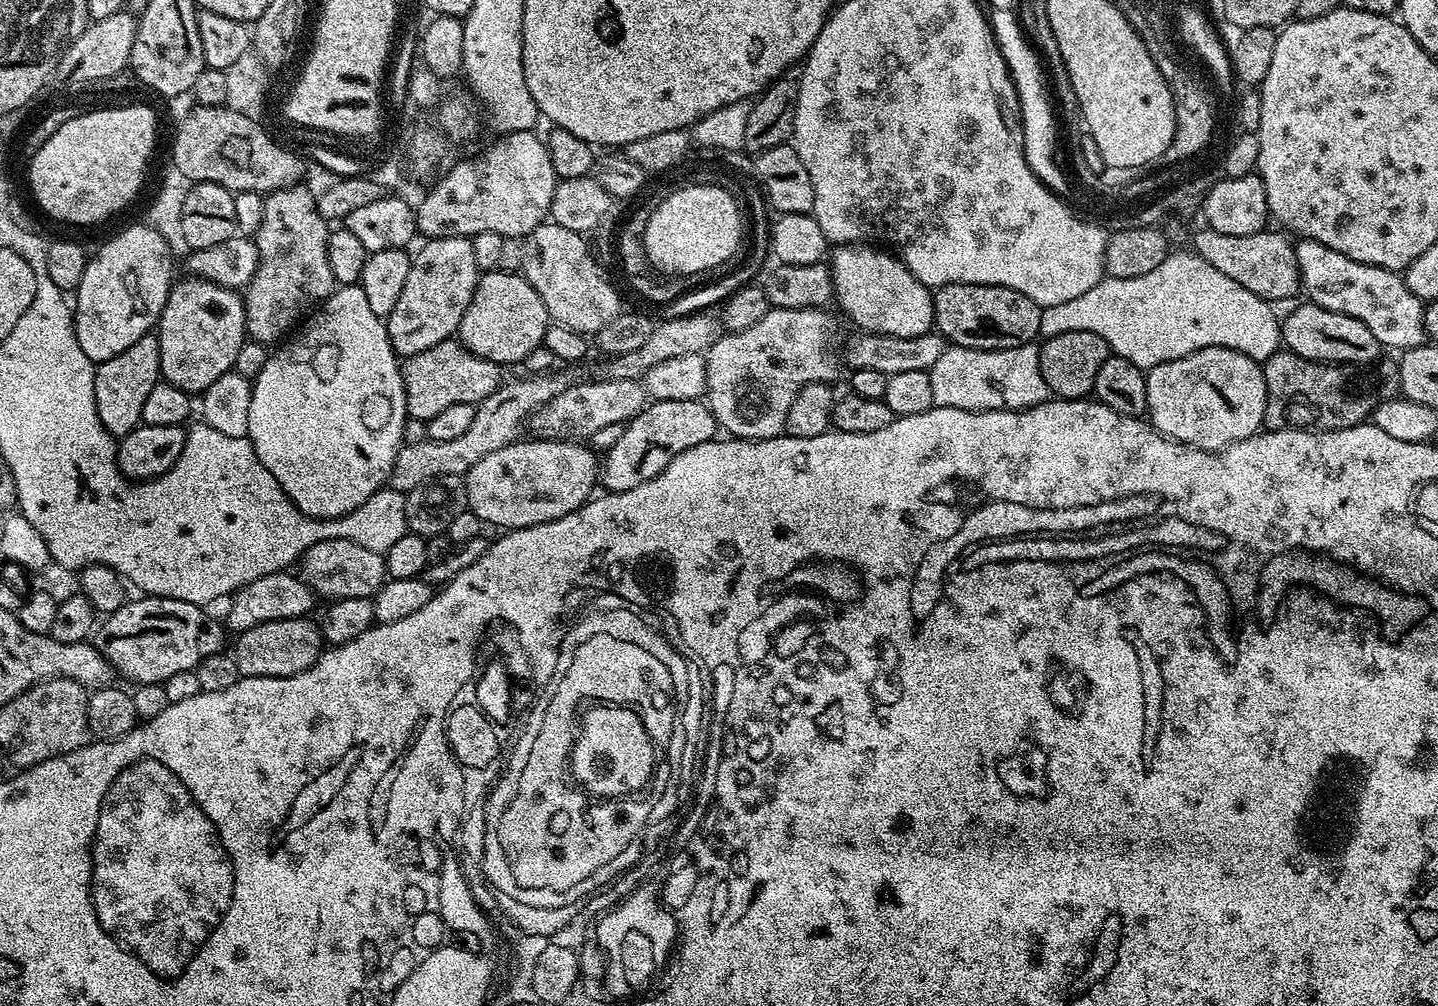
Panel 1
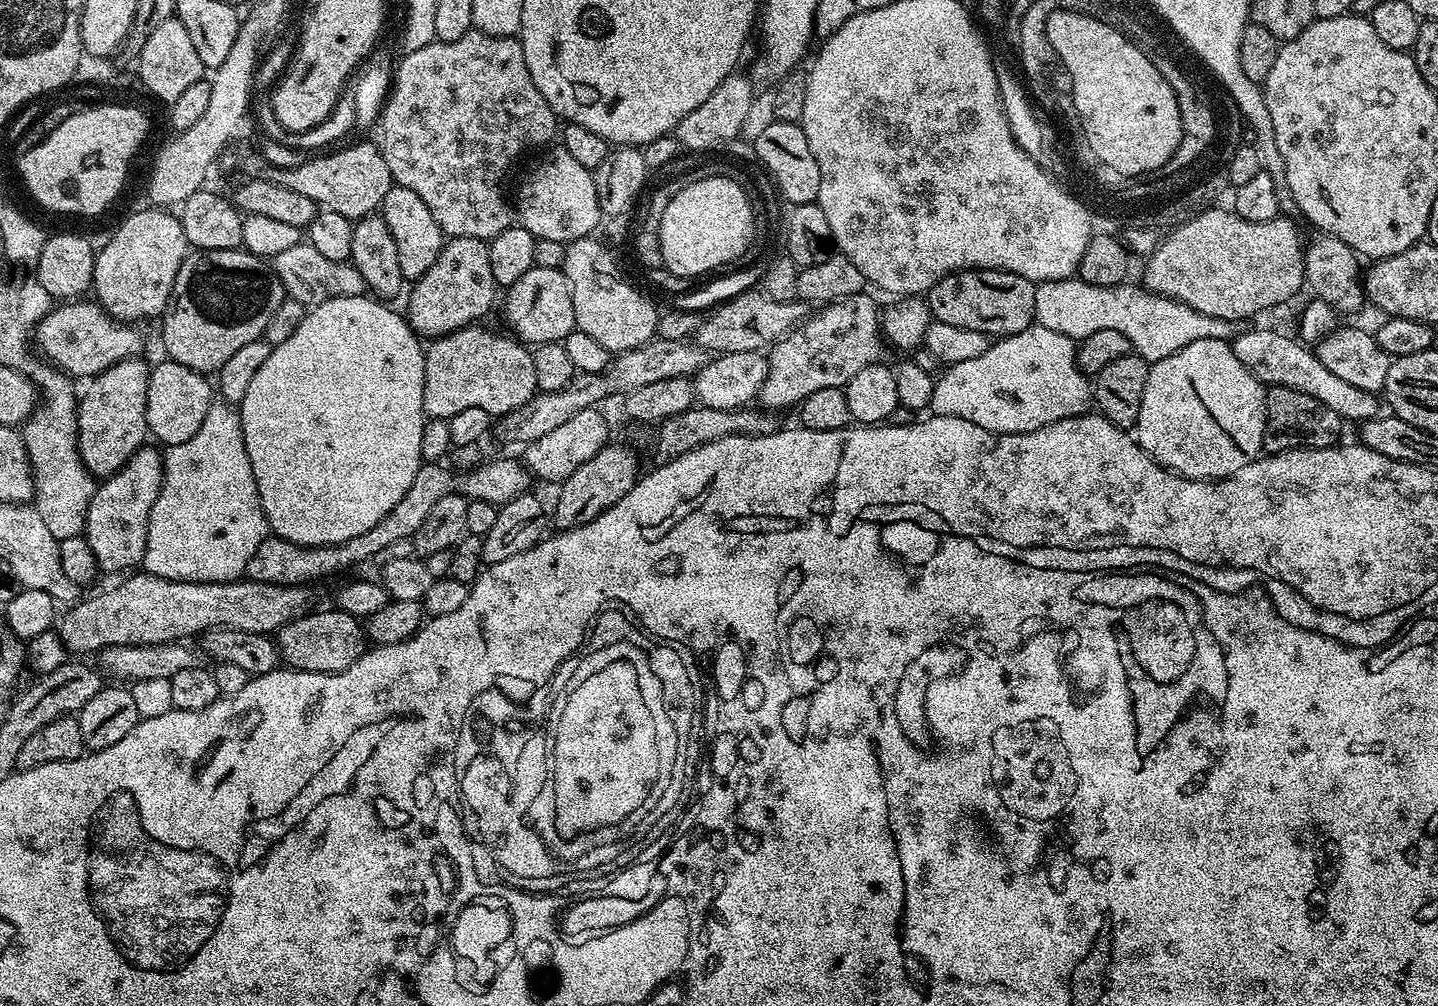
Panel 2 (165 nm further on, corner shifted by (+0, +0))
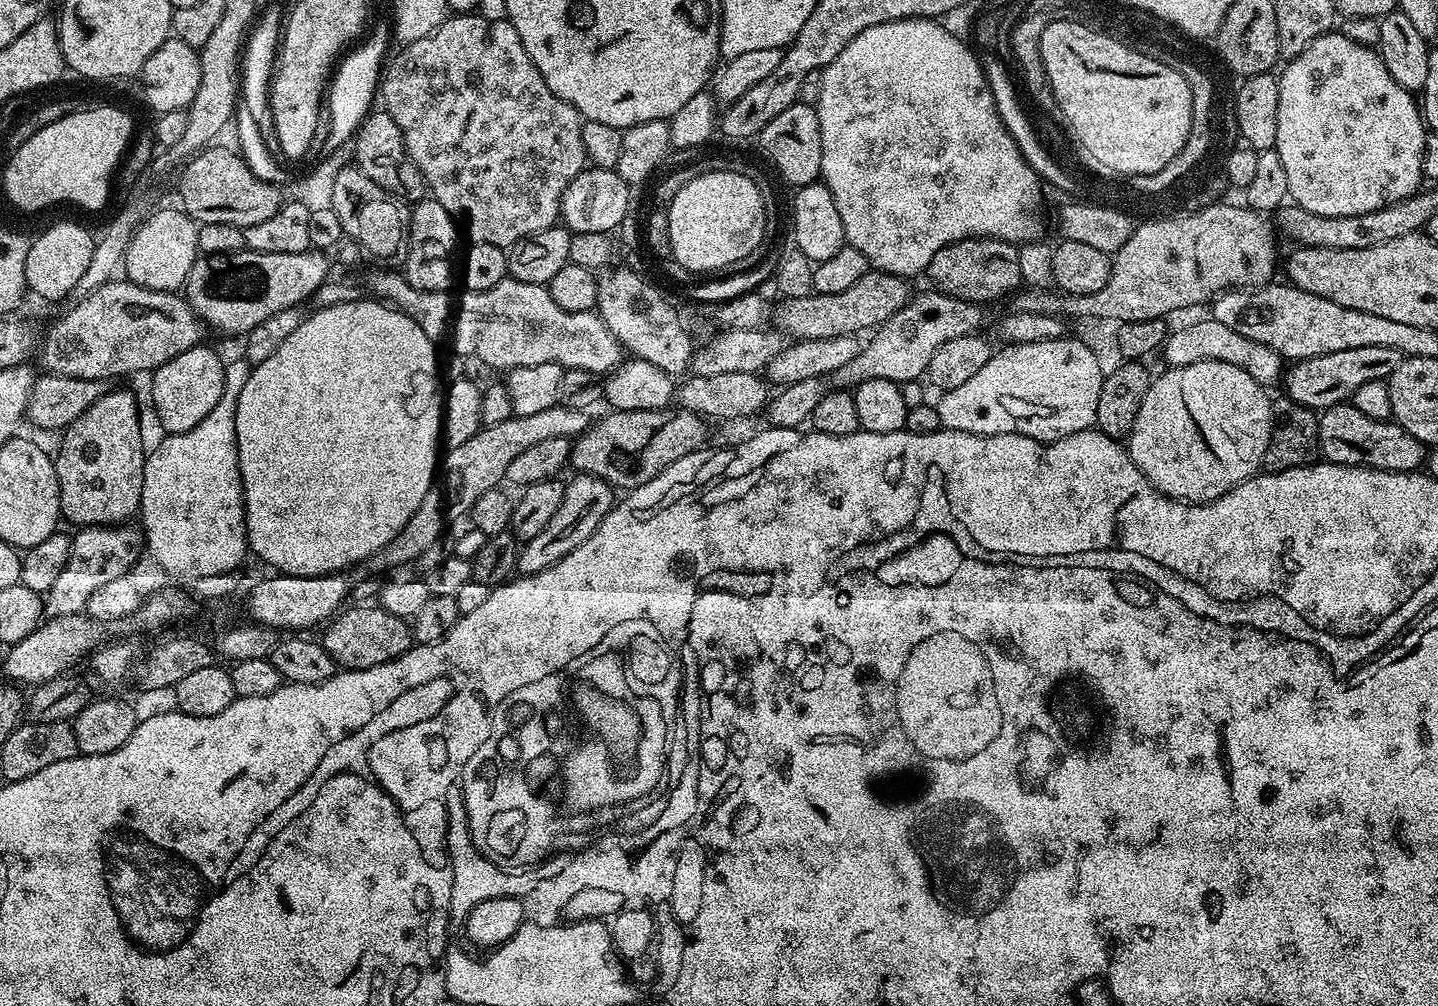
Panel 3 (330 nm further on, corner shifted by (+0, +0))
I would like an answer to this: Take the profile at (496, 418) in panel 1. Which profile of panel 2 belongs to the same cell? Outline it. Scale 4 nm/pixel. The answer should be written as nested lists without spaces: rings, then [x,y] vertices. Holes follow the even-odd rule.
[[[653,338],[648,344],[635,348],[629,352],[621,352],[609,363],[605,372],[598,374],[580,374],[571,380],[564,389],[557,392],[540,392],[526,402],[526,406],[518,406],[518,410],[507,412],[499,417],[494,424],[494,436],[500,440],[517,440],[520,446],[527,446],[542,434],[550,434],[562,422],[567,422],[578,410],[586,410],[599,405],[599,400],[607,396],[616,396],[619,392],[630,394],[642,386],[650,386],[653,382],[662,382],[666,378],[678,378],[679,376],[695,377],[701,372],[710,359],[709,353],[687,339],[670,341]]]

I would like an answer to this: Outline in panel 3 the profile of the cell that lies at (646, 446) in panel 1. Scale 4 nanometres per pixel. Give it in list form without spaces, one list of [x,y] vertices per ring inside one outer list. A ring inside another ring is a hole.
[[[576,474],[573,477],[572,481],[569,479],[565,483],[562,506],[558,506],[558,514],[554,514],[554,518],[546,522],[546,530],[542,530],[538,538],[530,538],[519,545],[516,554],[516,572],[519,575],[533,576],[554,566],[554,562],[570,554],[570,550],[582,546],[582,542],[586,542],[586,538],[594,534],[602,518],[606,518],[611,510],[614,503],[614,489],[611,484],[587,474]]]

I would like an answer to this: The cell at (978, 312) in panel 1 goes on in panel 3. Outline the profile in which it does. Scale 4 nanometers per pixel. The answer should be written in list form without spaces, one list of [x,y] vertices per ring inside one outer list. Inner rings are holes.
[[[973,238],[959,240],[934,254],[926,273],[935,287],[948,296],[989,306],[1003,296],[1011,297],[1021,287],[1020,248],[1006,240]]]

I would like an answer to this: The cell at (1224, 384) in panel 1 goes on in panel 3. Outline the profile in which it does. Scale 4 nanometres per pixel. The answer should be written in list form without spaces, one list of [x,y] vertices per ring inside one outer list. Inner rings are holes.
[[[1199,360],[1190,366],[1181,368],[1168,368],[1160,377],[1153,379],[1146,390],[1146,398],[1142,398],[1142,407],[1138,409],[1138,418],[1134,418],[1134,426],[1126,438],[1128,457],[1142,470],[1146,479],[1156,487],[1164,496],[1172,500],[1182,500],[1189,504],[1208,504],[1217,500],[1222,494],[1226,494],[1234,486],[1238,486],[1243,480],[1249,480],[1261,471],[1264,463],[1264,455],[1270,442],[1272,433],[1272,402],[1273,397],[1267,396],[1265,385],[1254,382],[1246,370],[1238,370],[1238,366],[1230,366],[1230,362],[1214,362],[1213,360]]]

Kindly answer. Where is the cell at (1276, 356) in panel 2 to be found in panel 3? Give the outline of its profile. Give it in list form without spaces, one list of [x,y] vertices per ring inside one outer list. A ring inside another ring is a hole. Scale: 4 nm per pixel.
[[[1211,318],[1196,320],[1193,324],[1184,324],[1181,328],[1173,327],[1169,331],[1168,339],[1162,345],[1165,365],[1168,368],[1190,366],[1199,360],[1213,360],[1214,362],[1230,362],[1230,366],[1238,366],[1238,370],[1246,370],[1254,382],[1271,386],[1281,383],[1282,373],[1285,371],[1285,361],[1270,346],[1262,346],[1262,342],[1254,342],[1254,338],[1242,338],[1238,330],[1230,330],[1230,326],[1222,326],[1222,322]]]

